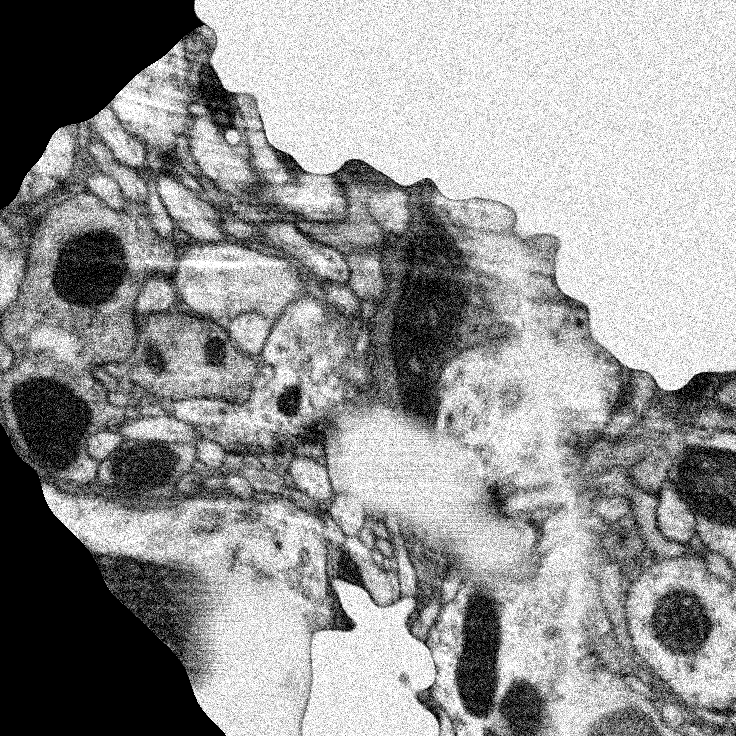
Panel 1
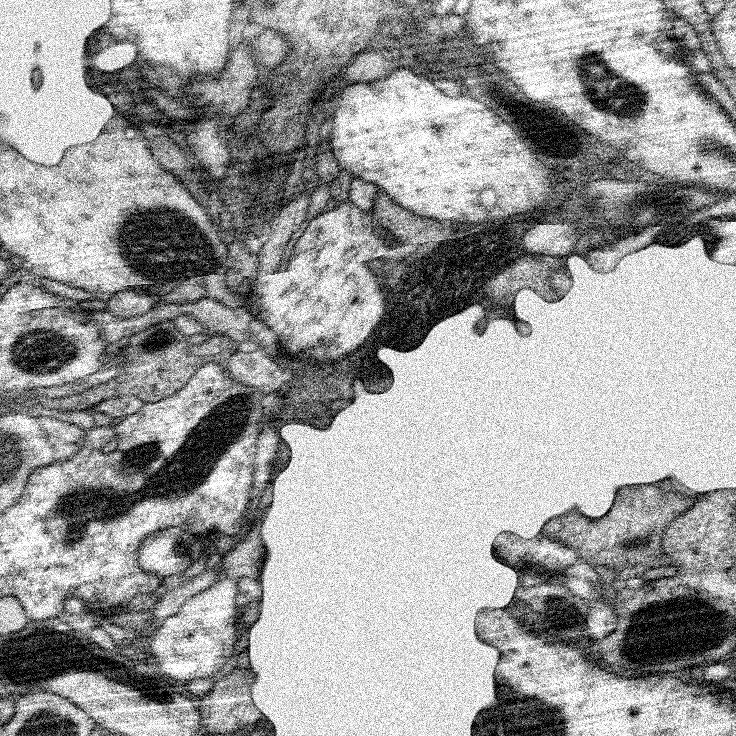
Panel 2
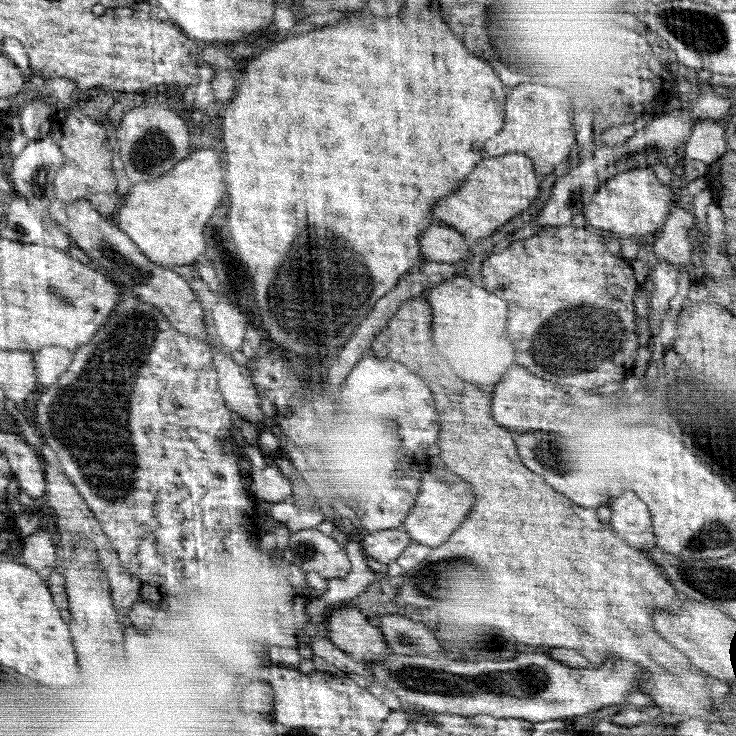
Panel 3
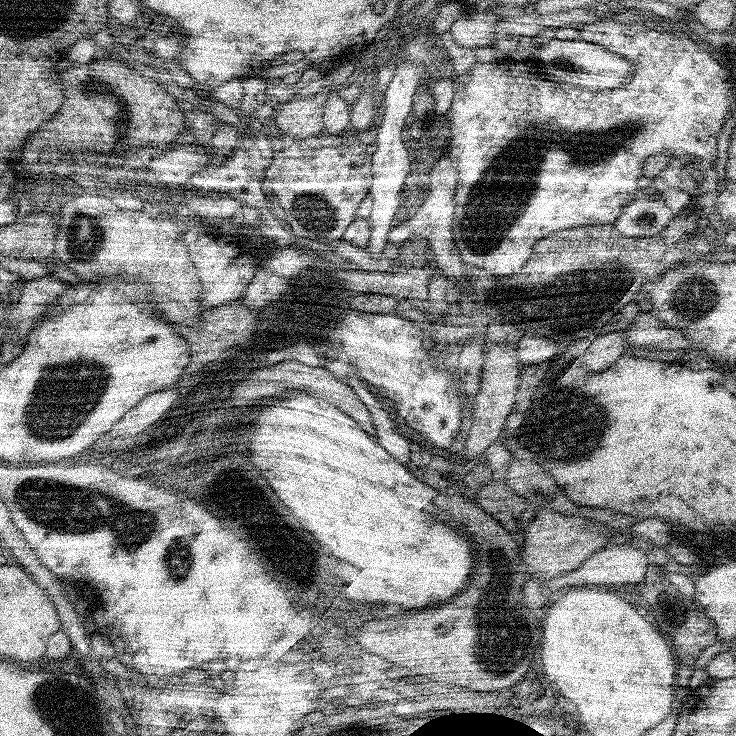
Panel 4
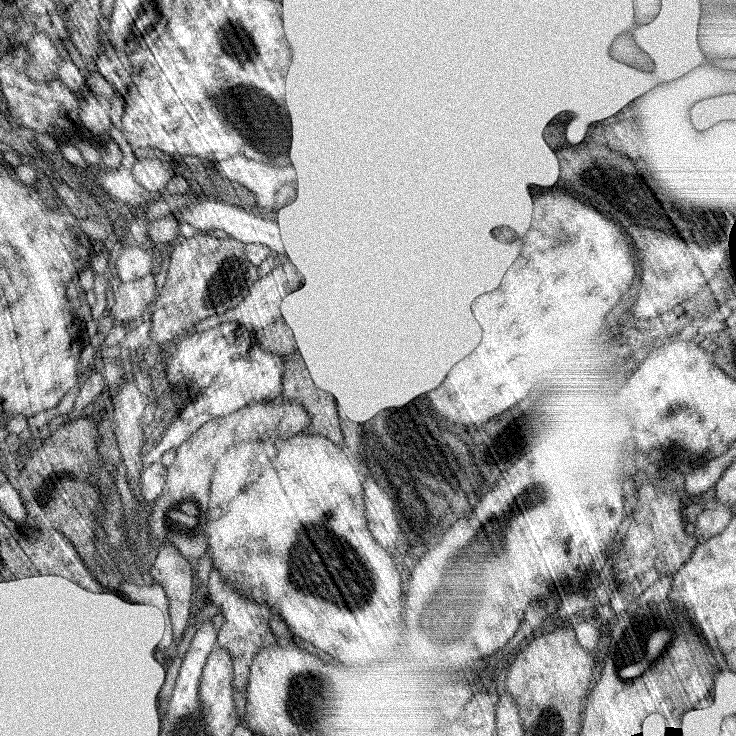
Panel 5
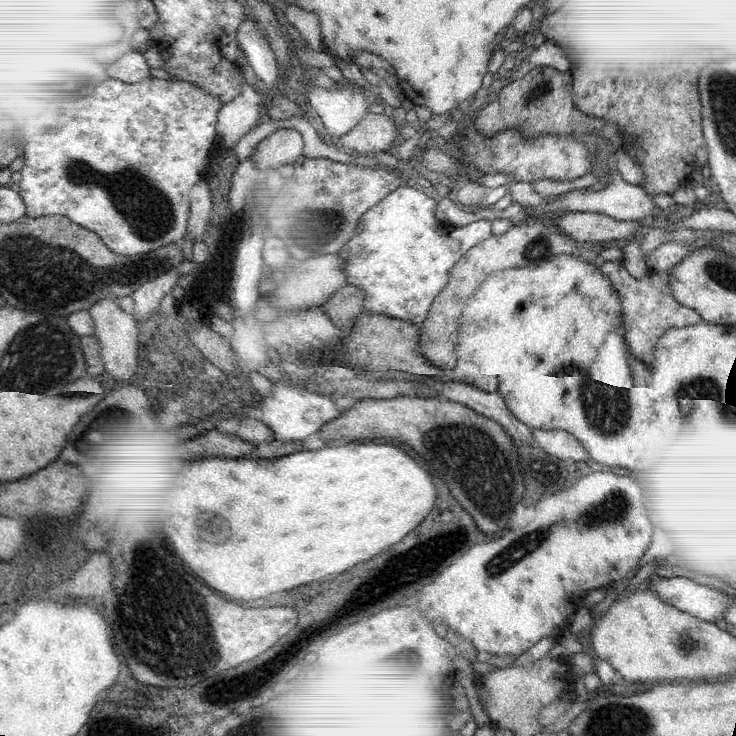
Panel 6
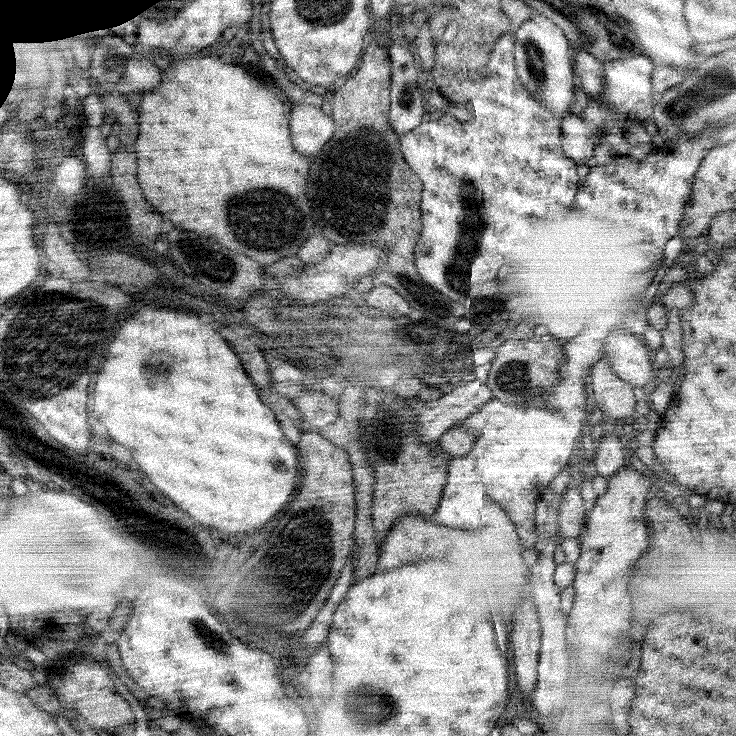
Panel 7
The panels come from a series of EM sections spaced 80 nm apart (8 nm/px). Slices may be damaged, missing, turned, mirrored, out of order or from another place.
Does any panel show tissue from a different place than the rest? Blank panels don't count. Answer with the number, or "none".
3

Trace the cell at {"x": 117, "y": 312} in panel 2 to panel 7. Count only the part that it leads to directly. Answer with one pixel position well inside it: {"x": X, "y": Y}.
{"x": 310, "y": 129}

